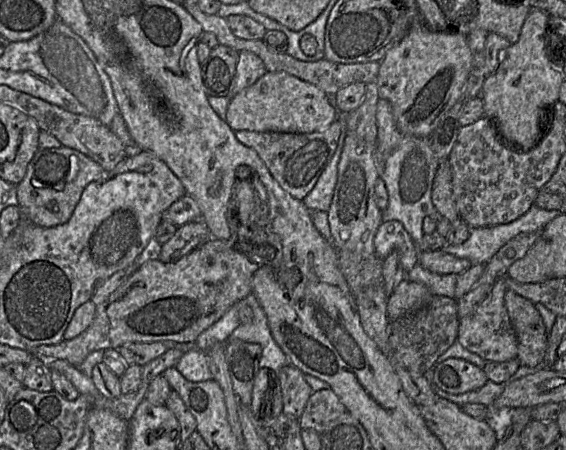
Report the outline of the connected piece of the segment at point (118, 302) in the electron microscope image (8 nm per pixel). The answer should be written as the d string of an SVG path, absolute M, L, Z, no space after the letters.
M229 219L231 236L227 240L209 237L196 249L181 259L164 263L148 252L147 260L103 303L96 306L95 316L90 326L70 340L62 340L53 345L40 345L31 353L46 360L61 359L75 367L93 351L119 349L135 342L162 342L168 345L195 343L201 333L217 322L235 303L252 293L252 277L264 263L253 262L239 250L246 246L237 237L236 226Z

